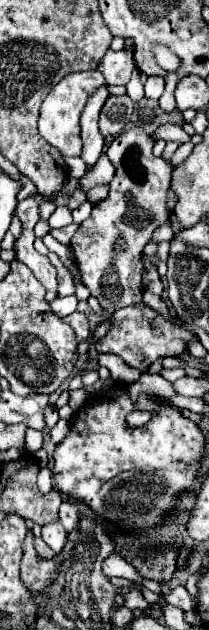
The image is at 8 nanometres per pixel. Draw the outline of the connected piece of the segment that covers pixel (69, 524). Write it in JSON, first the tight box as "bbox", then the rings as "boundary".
{"bbox":[59,499,79,531],"boundary":[[[65,499],[61,503],[61,509],[59,509],[59,521],[63,523],[63,527],[67,531],[73,531],[77,527],[77,521],[79,521],[79,511],[77,511],[77,505],[71,501],[71,499]]]}

